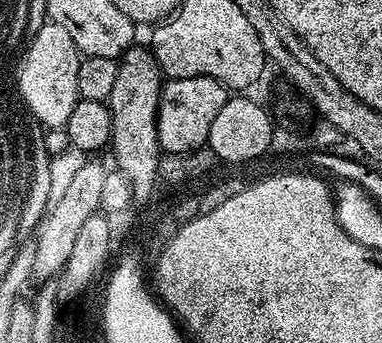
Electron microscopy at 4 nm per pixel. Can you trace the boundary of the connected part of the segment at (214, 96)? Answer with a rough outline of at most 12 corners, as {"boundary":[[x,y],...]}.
{"boundary":[[167,79],[158,147],[195,152],[228,99],[219,80]]}

